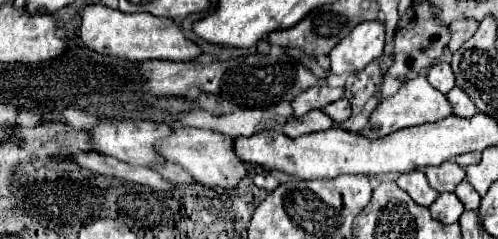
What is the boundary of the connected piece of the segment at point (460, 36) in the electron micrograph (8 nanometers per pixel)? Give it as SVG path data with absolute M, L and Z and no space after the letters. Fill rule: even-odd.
M460 18L460 20L454 20L450 24L450 30L452 30L452 38L450 38L450 44L448 44L448 50L450 52L456 52L458 48L462 48L462 44L466 40L470 40L476 30L478 30L480 22L476 22L474 18Z

